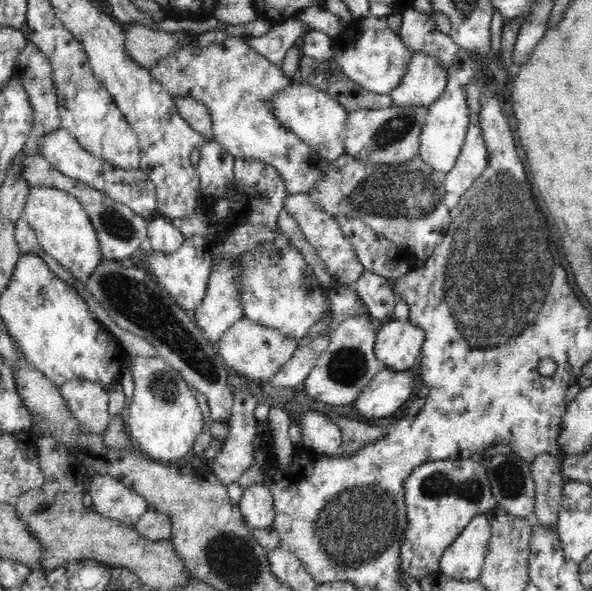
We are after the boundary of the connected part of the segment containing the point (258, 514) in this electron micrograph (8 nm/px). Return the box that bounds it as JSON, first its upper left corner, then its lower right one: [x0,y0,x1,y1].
[240,480,276,528]

